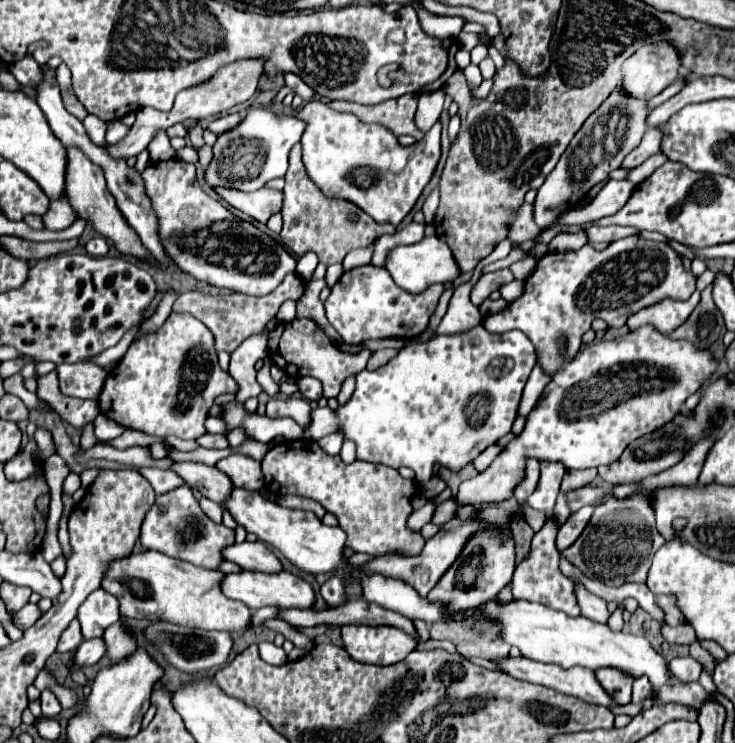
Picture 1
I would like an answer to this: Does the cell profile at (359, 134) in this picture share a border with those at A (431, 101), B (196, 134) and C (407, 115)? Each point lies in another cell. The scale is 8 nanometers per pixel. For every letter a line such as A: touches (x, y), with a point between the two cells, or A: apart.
A: touches (432, 126)
B: apart
C: touches (362, 121)

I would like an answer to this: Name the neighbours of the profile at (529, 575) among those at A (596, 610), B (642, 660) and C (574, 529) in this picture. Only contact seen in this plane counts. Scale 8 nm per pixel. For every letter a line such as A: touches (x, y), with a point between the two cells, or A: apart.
A: touches (577, 599)
B: touches (547, 606)
C: touches (555, 541)

